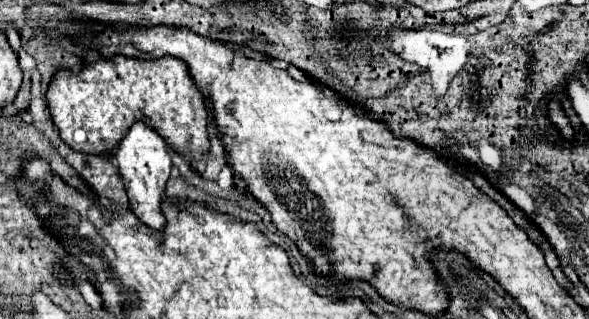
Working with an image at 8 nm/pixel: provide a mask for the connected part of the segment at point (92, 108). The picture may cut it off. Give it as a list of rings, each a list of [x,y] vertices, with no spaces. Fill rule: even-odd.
[[[114,56],[110,60],[100,58],[92,64],[86,64],[76,74],[70,72],[68,68],[60,68],[50,80],[46,102],[62,140],[72,150],[78,150],[78,152],[86,152],[86,154],[110,152],[124,138],[126,130],[134,124],[134,120],[144,120],[180,154],[206,154],[210,148],[208,132],[206,132],[208,114],[204,108],[204,96],[196,88],[194,80],[190,78],[186,62],[174,56],[162,56],[146,62],[138,58],[126,58],[126,56]]]

